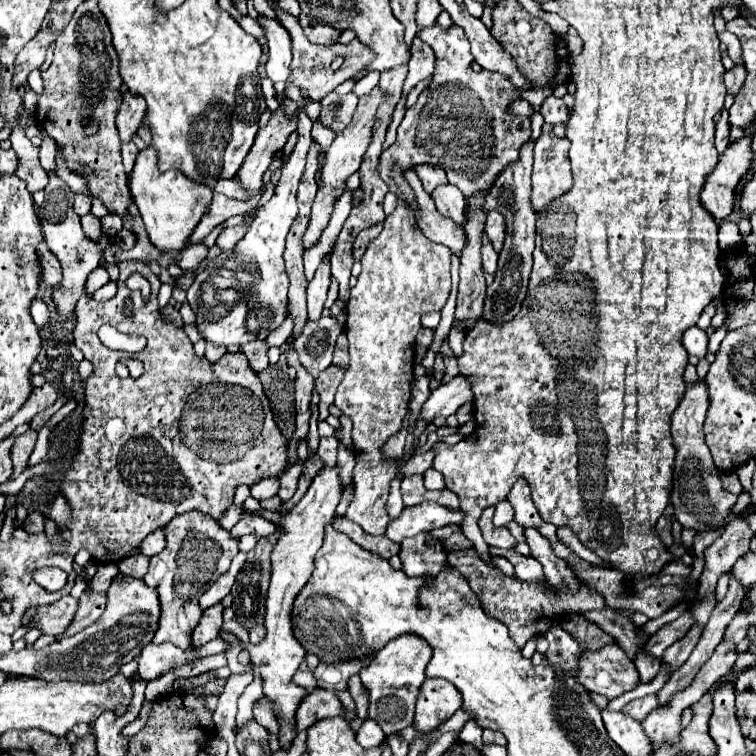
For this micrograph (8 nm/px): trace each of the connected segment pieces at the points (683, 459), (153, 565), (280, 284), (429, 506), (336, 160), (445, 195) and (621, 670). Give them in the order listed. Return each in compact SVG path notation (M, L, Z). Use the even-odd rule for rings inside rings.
M699 379L694 385L686 387L684 397L680 401L678 409L672 415L672 437L674 437L674 445L676 445L676 469L674 469L674 489L672 489L672 501L670 501L670 505L674 509L674 515L676 515L678 523L682 527L692 527L696 531L710 531L710 527L720 525L730 515L730 509L734 507L734 503L738 499L736 495L726 493L722 489L722 481L720 481L718 471L714 467L710 449L704 443L702 425L704 425L704 411L706 409L708 409L707 387L704 381Z
M196 511L174 517L166 527L166 541L166 549L150 559L150 569L144 577L144 583L158 589L160 597L160 625L152 643L168 641L180 649L190 649L192 629L196 629L202 617L198 599L222 573L228 571L230 561L238 553L238 541L212 517ZM188 535L206 535L210 541L184 541Z
M300 109L298 117L298 143L282 165L282 177L276 185L272 199L258 211L256 219L252 221L250 231L246 237L232 249L224 251L210 265L200 271L188 289L188 303L196 313L198 331L204 335L206 341L218 345L244 345L254 339L266 339L270 331L274 331L286 317L286 303L288 303L288 275L284 271L284 241L290 231L292 221L298 215L296 205L296 189L306 165L306 153L312 143L312 121ZM252 285L258 285L256 291L250 291ZM250 319L260 321L260 329L254 331L248 327Z
M420 503L414 507L404 507L400 519L388 523L386 537L400 543L406 537L414 537L420 531L432 531L446 525L460 525L464 519L460 511L452 511L436 503Z
M374 87L372 93L360 97L360 103L354 111L354 117L352 117L352 123L336 135L334 143L330 145L330 149L326 151L326 163L322 167L322 187L318 189L316 193L316 199L314 199L314 205L312 205L312 217L310 217L310 223L308 223L308 229L304 233L304 249L312 247L318 243L322 231L326 229L328 221L330 221L330 215L334 211L334 203L338 201L338 197L346 191L346 179L356 173L360 169L360 163L362 163L362 157L372 141L372 125L374 125L374 115L376 115L376 109L378 105L384 101L384 93L380 93L382 89L380 87Z
M454 185L436 187L432 191L432 199L434 199L440 215L450 217L456 225L462 225L465 222L464 207L466 207L466 199L464 199L464 195L460 193L458 187L454 187Z
M612 643L600 651L580 651L578 681L592 693L600 693L608 699L616 699L632 691L638 683L636 665L626 657L620 645Z

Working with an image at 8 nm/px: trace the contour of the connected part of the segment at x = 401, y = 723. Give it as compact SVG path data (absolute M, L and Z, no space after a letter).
M404 633L404 637L396 637L396 641L388 641L380 653L372 659L368 667L360 671L360 679L364 687L370 691L370 719L374 719L384 733L402 731L414 721L414 705L418 697L418 689L424 683L426 665L432 657L432 647L414 633Z

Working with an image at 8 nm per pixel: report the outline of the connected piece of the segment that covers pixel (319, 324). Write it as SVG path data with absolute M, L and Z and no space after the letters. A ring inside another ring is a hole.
M322 315L318 321L306 321L300 335L294 337L292 349L296 349L300 363L308 369L312 377L332 365L332 353L342 327L336 317Z

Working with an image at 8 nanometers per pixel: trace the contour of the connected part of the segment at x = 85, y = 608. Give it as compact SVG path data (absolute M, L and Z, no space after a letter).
M86 589L80 597L80 607L76 611L76 617L74 617L70 629L66 633L62 633L62 637L74 635L74 633L82 631L84 627L92 625L104 613L104 605L106 605L106 593L96 593L92 589Z

